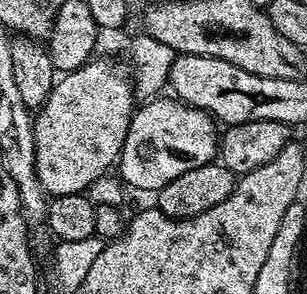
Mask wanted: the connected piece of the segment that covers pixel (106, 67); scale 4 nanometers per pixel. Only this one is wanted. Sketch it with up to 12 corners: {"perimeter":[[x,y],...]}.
{"perimeter":[[99,57],[61,74],[32,120],[49,196],[117,166],[134,83]]}

